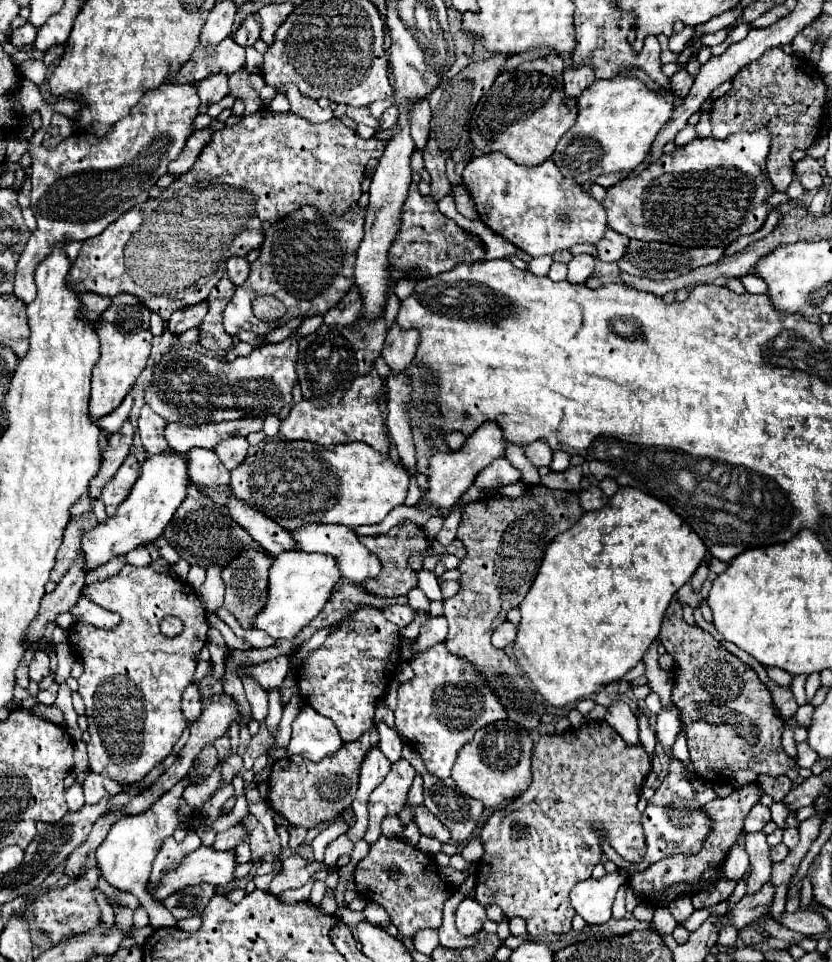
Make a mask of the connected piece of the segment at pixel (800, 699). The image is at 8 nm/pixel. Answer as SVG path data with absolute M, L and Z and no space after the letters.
M803 674L801 676L795 676L793 682L791 682L791 690L793 690L795 700L797 700L799 706L807 702L807 698L805 698L805 682L807 682L807 676L803 676Z

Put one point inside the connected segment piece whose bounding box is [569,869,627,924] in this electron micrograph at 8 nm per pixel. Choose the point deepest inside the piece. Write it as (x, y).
(592, 899)

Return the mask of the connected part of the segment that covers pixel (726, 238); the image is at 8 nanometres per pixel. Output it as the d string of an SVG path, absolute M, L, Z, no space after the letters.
M757 128L755 132L737 132L737 134L727 136L725 140L717 140L717 138L705 138L705 140L697 138L697 140L691 140L689 144L685 144L681 148L675 148L671 154L663 154L657 162L647 166L637 176L625 178L625 180L617 182L615 186L611 186L607 190L605 200L603 200L603 208L607 212L607 224L609 224L609 228L613 228L617 232L623 232L627 238L639 238L639 240L649 240L649 242L657 240L657 242L667 242L667 244L677 244L677 246L687 246L687 248L697 248L697 246L727 246L727 244L735 242L737 238L741 238L745 234L757 232L765 224L767 214L771 212L771 206L769 206L767 198L775 192L775 188L773 188L773 184L769 180L769 174L765 172L765 162L767 162L769 150L771 150L771 132L767 128Z

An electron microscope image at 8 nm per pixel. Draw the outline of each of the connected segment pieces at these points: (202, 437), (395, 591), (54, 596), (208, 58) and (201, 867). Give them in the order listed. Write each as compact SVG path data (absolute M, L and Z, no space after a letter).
M239 418L225 422L209 422L203 426L187 426L187 424L167 424L165 438L171 448L187 454L191 448L213 449L217 442L223 442L233 436L249 436L251 432L263 430L263 418Z
M409 522L409 524L399 524L399 526L391 528L387 534L363 536L361 542L363 542L365 548L369 548L369 550L371 550L377 558L381 558L381 562L383 562L381 574L379 574L375 580L363 584L369 592L381 594L381 596L401 596L401 594L407 594L413 586L417 586L417 576L415 576L415 572L407 566L407 558L409 558L411 554L415 554L415 552L423 552L423 550L427 548L427 544L429 544L425 532L423 532L417 524L413 524L413 522Z
M77 556L77 560L69 568L69 572L61 578L61 582L57 584L57 588L51 594L43 596L39 614L33 620L33 626L29 626L29 644L33 644L33 642L37 642L37 640L43 638L45 624L51 622L51 620L55 620L59 612L69 612L71 610L71 606L81 596L81 588L85 584L85 576L89 572L91 570L85 568L83 556Z
M231 36L221 40L211 52L199 44L189 62L185 62L169 82L197 84L213 74L237 72L245 66L245 48L241 48Z
M199 846L195 852L191 852L185 862L175 870L163 876L159 890L155 892L157 900L163 900L175 890L181 890L185 886L193 884L213 884L213 886L225 886L235 878L237 868L237 856L235 850L217 852L209 846Z

